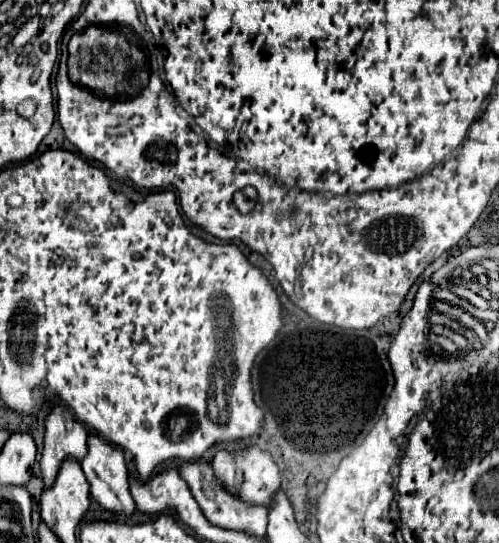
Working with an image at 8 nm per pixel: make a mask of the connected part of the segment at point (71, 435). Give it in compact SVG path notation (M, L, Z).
M55 406L51 414L45 418L45 444L41 454L41 472L45 486L51 486L55 482L55 476L59 472L59 464L73 456L77 460L83 460L87 454L87 430L77 418L65 408Z

